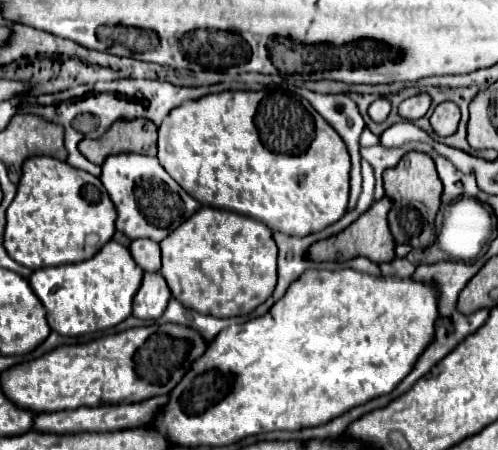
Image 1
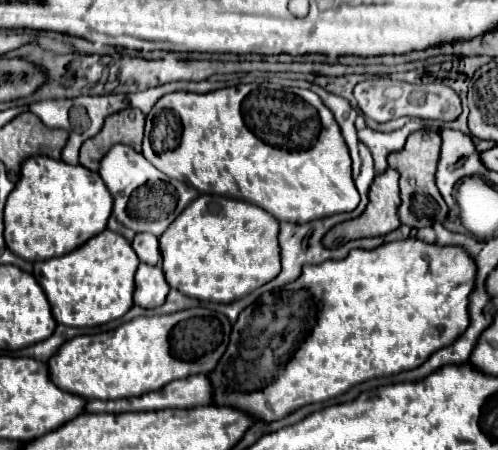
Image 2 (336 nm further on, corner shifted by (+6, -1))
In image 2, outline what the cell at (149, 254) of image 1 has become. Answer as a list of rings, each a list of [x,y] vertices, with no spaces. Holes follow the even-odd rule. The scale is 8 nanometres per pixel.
[[[136,234],[132,240],[132,248],[140,262],[144,264],[158,264],[160,262],[160,248],[158,248],[158,238],[150,234]]]

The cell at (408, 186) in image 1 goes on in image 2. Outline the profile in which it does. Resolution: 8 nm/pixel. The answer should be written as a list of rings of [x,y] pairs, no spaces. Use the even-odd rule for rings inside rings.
[[[418,130],[414,134],[408,136],[406,144],[402,150],[392,152],[388,156],[388,164],[390,168],[400,172],[400,198],[402,204],[398,208],[398,216],[400,222],[410,226],[410,228],[424,228],[424,226],[434,226],[438,222],[444,222],[446,214],[448,214],[448,206],[444,202],[444,198],[440,196],[436,182],[434,182],[434,174],[436,174],[436,164],[438,164],[438,156],[440,156],[440,134],[434,130]]]

